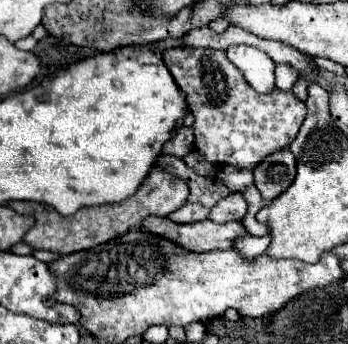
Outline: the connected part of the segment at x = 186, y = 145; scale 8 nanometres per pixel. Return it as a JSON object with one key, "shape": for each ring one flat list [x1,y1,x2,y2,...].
{"shape":[[182,128,176,132,176,136,172,140,168,140,168,144,164,146,164,154,170,156,178,156,184,158,186,154,190,154,194,150,194,134,188,128]]}

